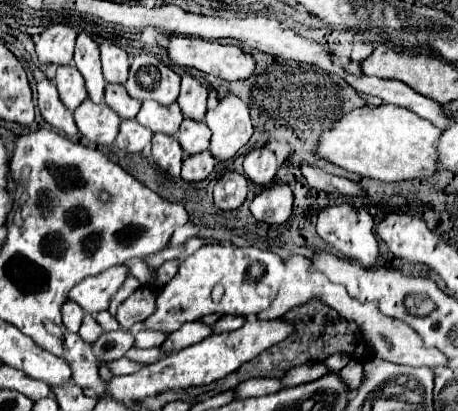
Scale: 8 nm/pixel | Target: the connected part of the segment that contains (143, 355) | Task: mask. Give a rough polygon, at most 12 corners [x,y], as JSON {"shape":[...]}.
{"shape":[[161,347],[129,349],[127,359],[137,363],[153,363],[167,353]]}

